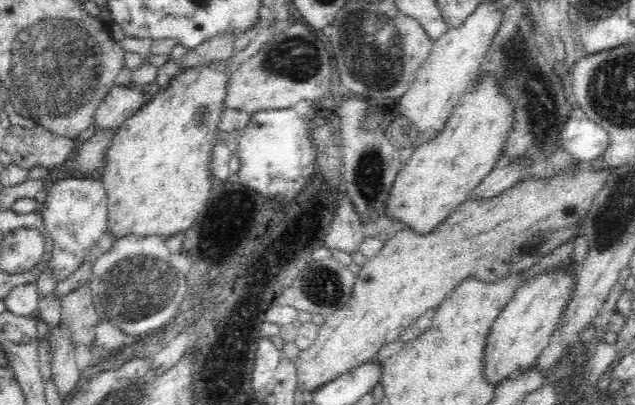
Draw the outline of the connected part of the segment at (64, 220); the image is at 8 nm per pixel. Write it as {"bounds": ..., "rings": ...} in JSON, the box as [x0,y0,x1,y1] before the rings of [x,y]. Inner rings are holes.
{"bounds":[41,176,108,281],"rings":[[[98,176],[85,178],[69,177],[52,179],[47,187],[47,195],[41,216],[53,240],[52,257],[48,267],[54,279],[65,281],[83,263],[89,250],[107,230],[108,197],[102,180]]]}

